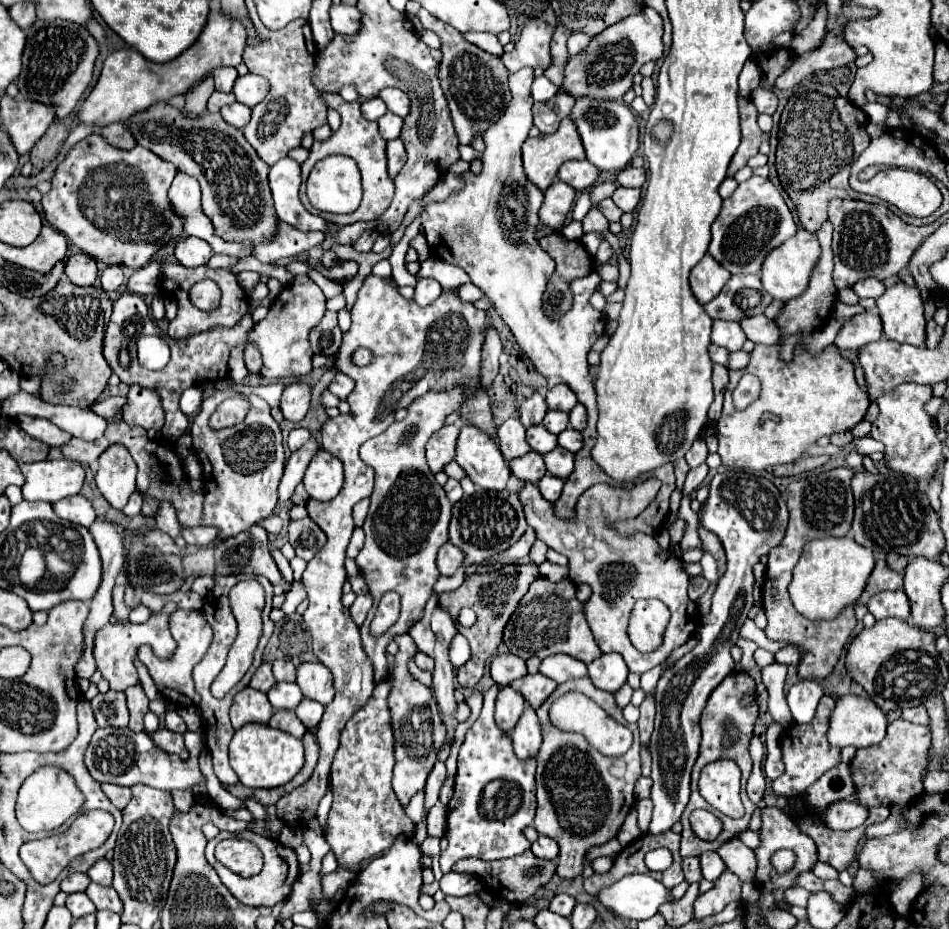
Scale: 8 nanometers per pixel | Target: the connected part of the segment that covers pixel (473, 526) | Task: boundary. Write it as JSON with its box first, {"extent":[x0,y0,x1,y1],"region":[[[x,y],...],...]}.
{"extent":[433,479,528,595],"region":[[[512,479],[512,495],[508,489],[504,489],[504,491],[478,491],[476,495],[464,497],[458,503],[454,503],[452,519],[450,519],[450,541],[456,547],[462,547],[462,553],[466,555],[466,563],[462,563],[462,567],[454,575],[438,578],[433,587],[433,592],[436,595],[440,595],[444,591],[456,590],[458,585],[464,581],[464,571],[468,565],[482,563],[482,561],[488,561],[490,557],[496,557],[498,553],[506,551],[510,545],[514,545],[522,537],[522,533],[526,531],[528,525],[524,519],[522,505],[518,501],[518,489],[520,489],[520,481]]]}

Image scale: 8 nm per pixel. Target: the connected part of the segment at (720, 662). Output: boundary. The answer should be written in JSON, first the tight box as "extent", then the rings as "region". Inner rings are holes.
{"extent":[650,469,788,833],"region":[[[726,469],[716,473],[710,483],[710,497],[700,517],[708,531],[714,531],[726,551],[728,569],[718,579],[716,591],[712,595],[712,609],[702,617],[700,643],[684,655],[672,669],[668,669],[656,687],[656,721],[650,741],[652,753],[652,801],[654,813],[650,821],[650,833],[668,831],[688,803],[690,797],[690,771],[698,759],[700,747],[700,717],[706,707],[706,699],[722,683],[722,679],[734,671],[734,659],[730,657],[730,647],[738,641],[742,623],[748,617],[752,599],[752,565],[758,563],[762,555],[768,555],[776,547],[788,525],[788,509],[774,487],[772,481],[758,477],[748,471]]]}

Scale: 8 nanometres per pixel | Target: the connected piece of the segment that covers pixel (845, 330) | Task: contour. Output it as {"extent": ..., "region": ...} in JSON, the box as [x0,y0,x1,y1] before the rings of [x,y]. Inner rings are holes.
{"extent":[836,311,882,351],"region":[[[864,311],[860,315],[854,315],[846,319],[844,327],[840,329],[836,337],[836,347],[840,351],[860,351],[866,343],[878,341],[882,337],[882,321],[880,315]]]}

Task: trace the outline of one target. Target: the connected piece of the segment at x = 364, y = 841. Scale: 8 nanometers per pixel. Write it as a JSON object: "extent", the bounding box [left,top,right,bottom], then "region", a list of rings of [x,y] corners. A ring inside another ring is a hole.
{"extent":[326,683,416,869],"region":[[[378,683],[370,701],[350,719],[340,735],[340,747],[334,755],[332,761],[332,809],[328,813],[328,831],[326,831],[326,841],[332,847],[332,851],[338,857],[338,863],[342,867],[352,867],[358,869],[358,863],[364,859],[376,857],[382,851],[388,851],[396,839],[412,839],[416,825],[406,819],[404,807],[398,803],[394,791],[392,791],[392,769],[394,769],[394,735],[392,735],[392,723],[390,723],[390,707],[386,703],[390,695],[390,683]]]}

